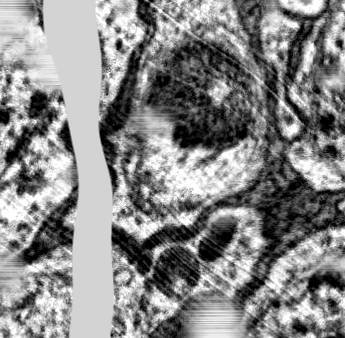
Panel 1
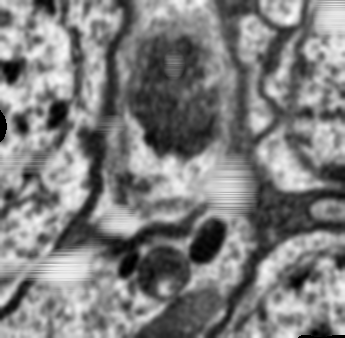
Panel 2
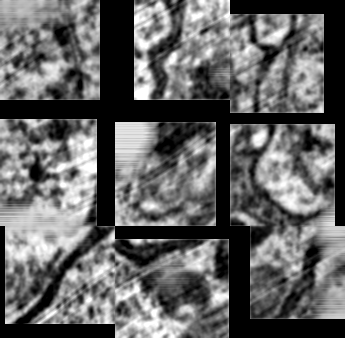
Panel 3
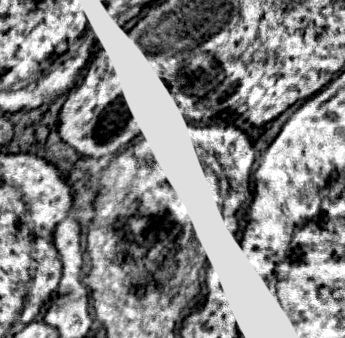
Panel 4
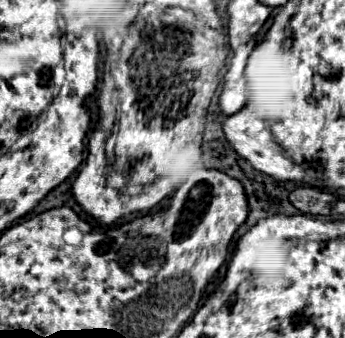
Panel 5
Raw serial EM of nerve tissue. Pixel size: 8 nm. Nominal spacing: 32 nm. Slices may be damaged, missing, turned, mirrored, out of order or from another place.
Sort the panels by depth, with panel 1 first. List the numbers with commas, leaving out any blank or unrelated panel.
1, 2, 5, 4, 3

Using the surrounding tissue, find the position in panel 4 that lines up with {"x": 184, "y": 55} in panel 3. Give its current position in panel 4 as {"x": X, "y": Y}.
{"x": 174, "y": 292}

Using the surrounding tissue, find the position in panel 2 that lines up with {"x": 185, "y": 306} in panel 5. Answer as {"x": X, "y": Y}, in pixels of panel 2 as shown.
{"x": 216, "y": 315}

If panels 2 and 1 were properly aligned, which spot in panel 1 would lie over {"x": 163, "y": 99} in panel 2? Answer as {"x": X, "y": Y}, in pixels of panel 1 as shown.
{"x": 196, "y": 96}

